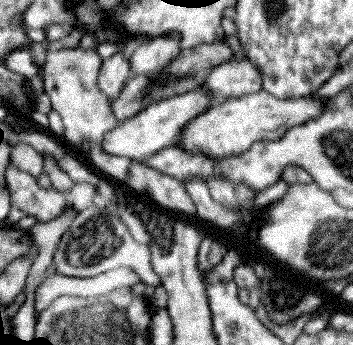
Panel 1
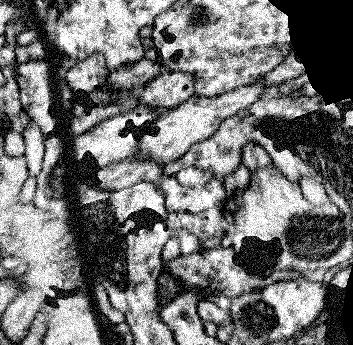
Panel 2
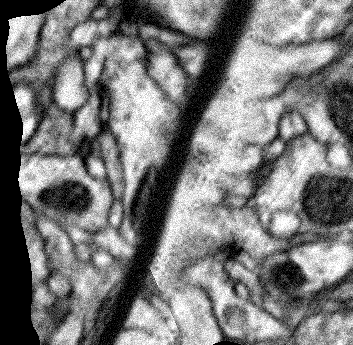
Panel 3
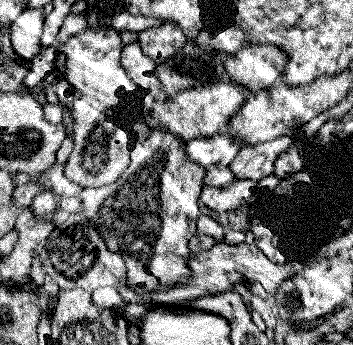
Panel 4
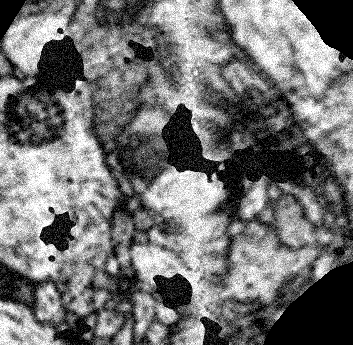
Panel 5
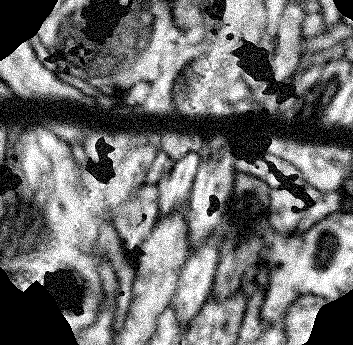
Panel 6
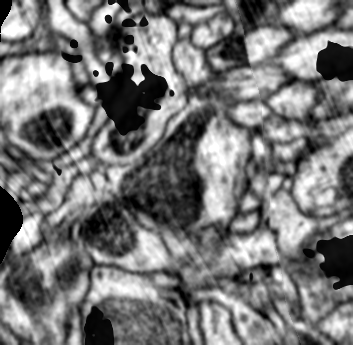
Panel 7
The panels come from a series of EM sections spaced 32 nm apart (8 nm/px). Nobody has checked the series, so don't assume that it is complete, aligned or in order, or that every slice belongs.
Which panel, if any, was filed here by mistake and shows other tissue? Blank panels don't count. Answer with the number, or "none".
5

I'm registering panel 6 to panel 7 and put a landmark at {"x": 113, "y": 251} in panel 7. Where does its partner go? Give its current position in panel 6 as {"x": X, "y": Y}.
{"x": 179, "y": 76}

